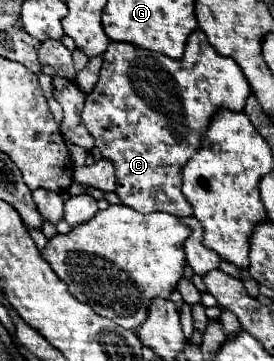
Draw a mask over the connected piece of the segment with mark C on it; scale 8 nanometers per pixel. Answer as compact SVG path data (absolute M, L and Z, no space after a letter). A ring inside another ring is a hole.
M200 30L190 34L184 56L180 60L134 48L126 42L110 42L102 58L104 64L100 70L100 80L94 92L86 96L82 120L88 132L94 136L102 158L114 164L118 198L124 206L130 206L142 214L166 212L178 218L192 216L192 206L182 196L182 168L198 152L198 146L202 146L202 136L218 110L244 110L244 104L250 96L248 80L244 78L240 66L232 58L220 56Z

